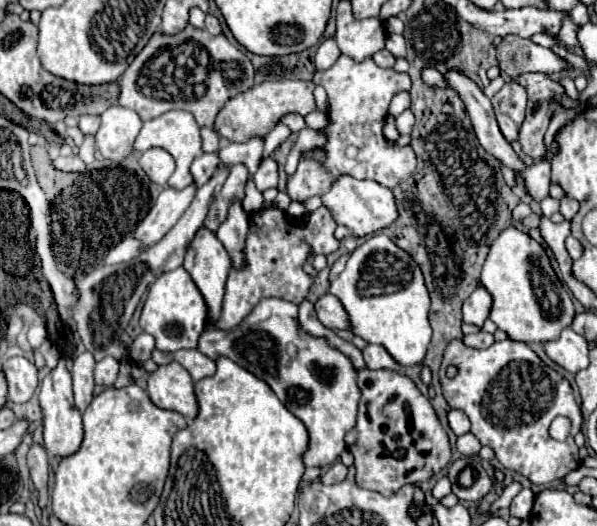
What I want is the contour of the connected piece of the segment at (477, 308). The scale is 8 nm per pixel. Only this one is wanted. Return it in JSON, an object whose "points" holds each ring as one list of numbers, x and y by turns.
{"points":[[483,285,477,287,477,289,471,293,471,297,463,303,463,321,483,327,483,321,489,317,491,303,493,303,493,299,491,299,491,295,487,293,487,289,485,289]]}

